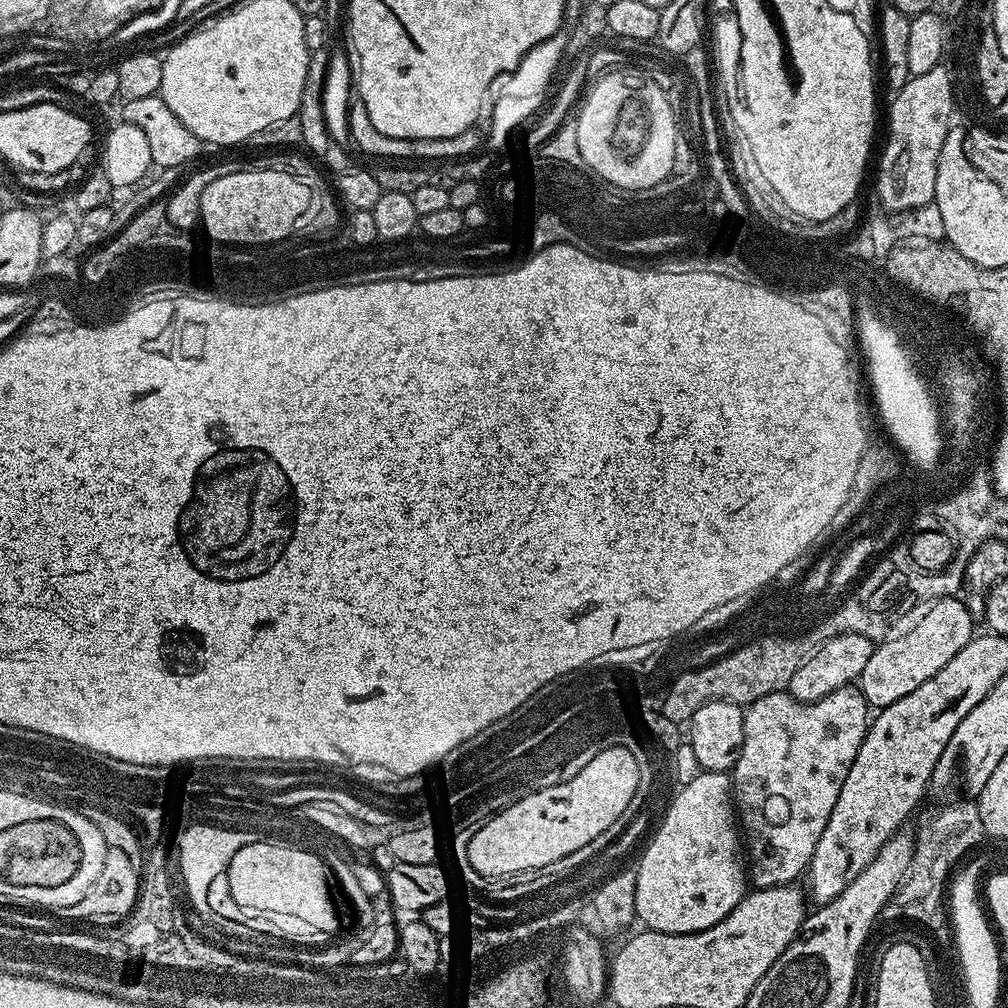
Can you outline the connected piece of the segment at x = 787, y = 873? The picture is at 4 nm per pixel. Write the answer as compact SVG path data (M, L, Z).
M856 686L834 690L834 694L826 694L826 698L812 704L801 704L787 690L767 692L744 708L744 741L730 775L738 820L746 837L750 880L756 888L792 884L807 873L814 846L818 846L818 838L822 838L822 830L830 822L830 810L838 802L838 793L842 782L846 782L846 774L850 774L854 758L858 758L858 746L862 746L869 723L868 703Z

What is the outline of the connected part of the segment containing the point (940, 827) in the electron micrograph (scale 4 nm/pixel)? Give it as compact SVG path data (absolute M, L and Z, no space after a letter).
M972 798L964 799L968 800L956 800L953 804L942 805L933 816L926 817L921 822L920 829L914 832L912 863L908 866L904 883L896 889L896 895L884 908L885 917L905 916L908 922L925 920L932 924L939 918L940 911L945 911L946 885L949 883L950 873L973 851L971 848L986 836L979 803Z

